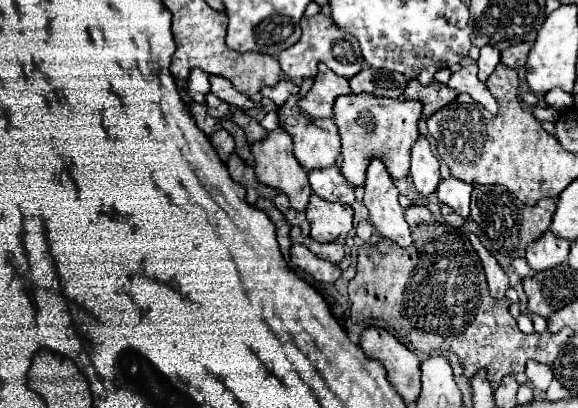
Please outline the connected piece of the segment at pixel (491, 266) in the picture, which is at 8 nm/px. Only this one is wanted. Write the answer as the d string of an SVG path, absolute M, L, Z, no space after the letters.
M469 233L469 241L471 241L471 245L475 247L475 251L477 251L477 255L479 255L481 263L483 263L491 297L503 299L503 297L505 297L505 291L509 289L509 279L507 279L505 271L501 269L501 265L497 263L497 259L481 245L481 241L479 241L473 233Z

